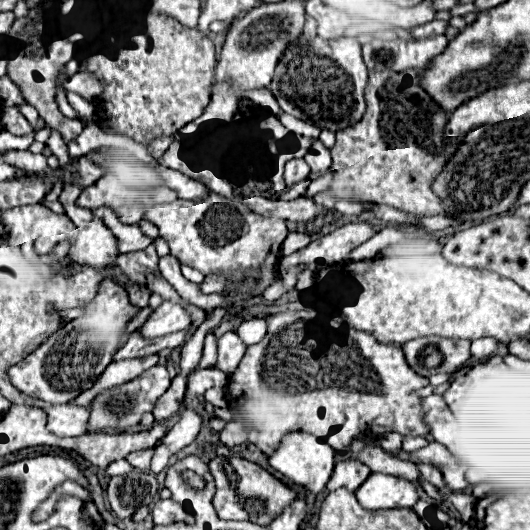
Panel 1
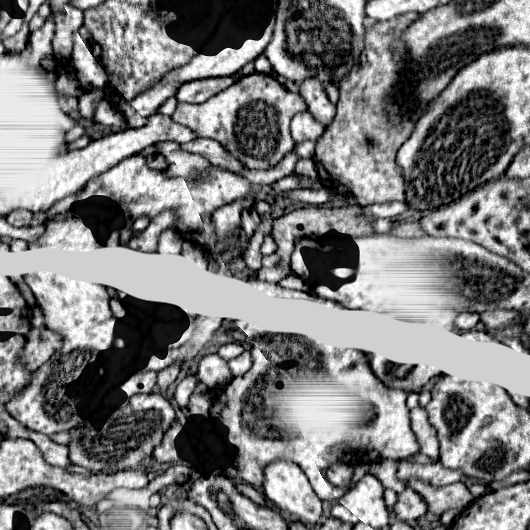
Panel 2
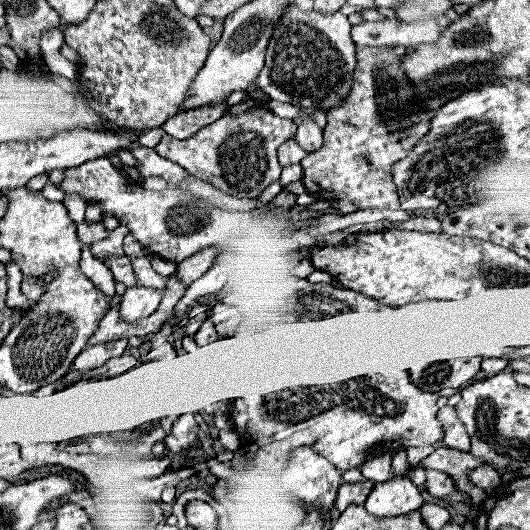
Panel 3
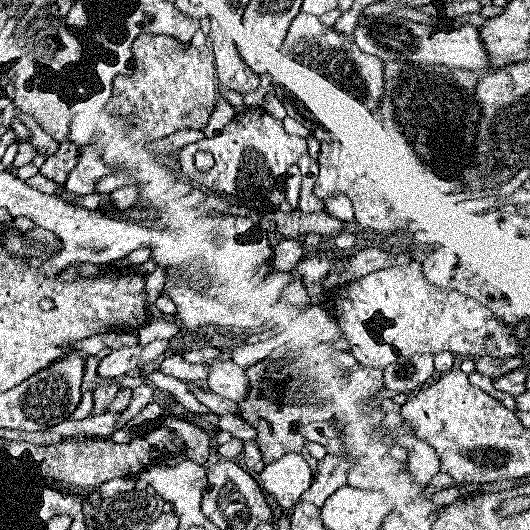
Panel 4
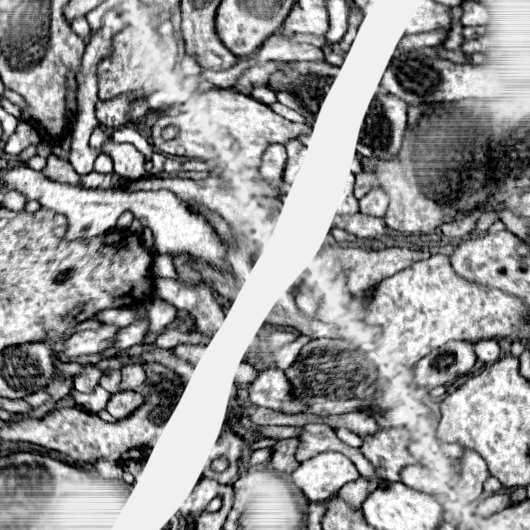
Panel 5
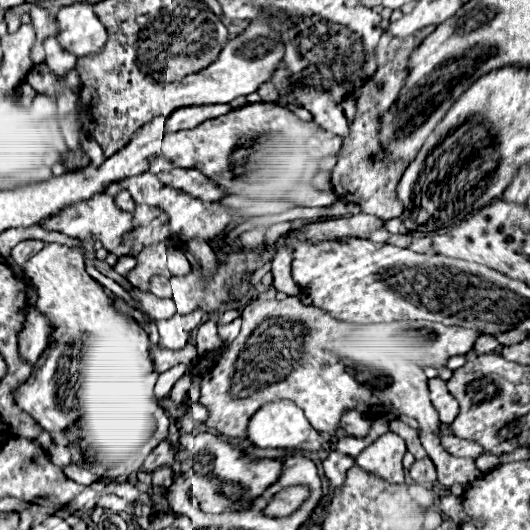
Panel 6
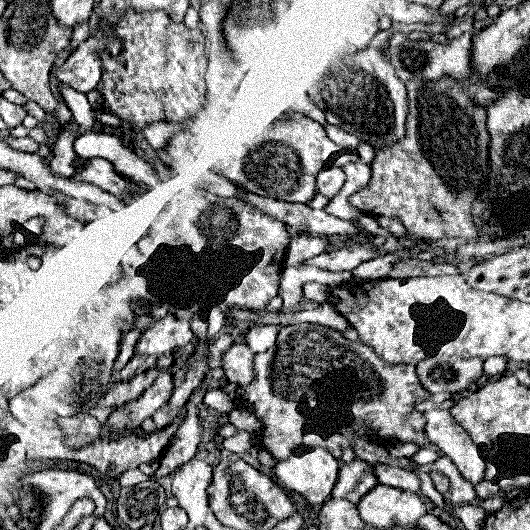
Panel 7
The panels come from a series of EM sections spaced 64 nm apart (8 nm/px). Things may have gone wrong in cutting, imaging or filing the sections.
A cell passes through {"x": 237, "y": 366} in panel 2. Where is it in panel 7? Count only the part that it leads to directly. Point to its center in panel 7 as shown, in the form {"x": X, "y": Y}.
{"x": 259, "y": 340}

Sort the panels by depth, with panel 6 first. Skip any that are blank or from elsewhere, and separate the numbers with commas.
6, 2, 3, 1, 7, 4, 5

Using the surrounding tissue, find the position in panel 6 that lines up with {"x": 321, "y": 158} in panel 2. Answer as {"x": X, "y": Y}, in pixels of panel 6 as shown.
{"x": 337, "y": 176}

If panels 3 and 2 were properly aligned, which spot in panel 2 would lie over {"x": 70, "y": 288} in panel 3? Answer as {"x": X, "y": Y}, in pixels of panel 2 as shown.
{"x": 97, "y": 329}

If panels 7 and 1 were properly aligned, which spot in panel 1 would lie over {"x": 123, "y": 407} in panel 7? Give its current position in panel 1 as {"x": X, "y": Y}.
{"x": 115, "y": 395}

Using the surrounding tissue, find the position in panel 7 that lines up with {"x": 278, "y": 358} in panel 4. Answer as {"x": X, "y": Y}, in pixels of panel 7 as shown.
{"x": 285, "y": 345}

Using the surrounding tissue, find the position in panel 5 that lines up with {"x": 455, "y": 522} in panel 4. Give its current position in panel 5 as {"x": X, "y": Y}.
{"x": 503, "y": 527}

